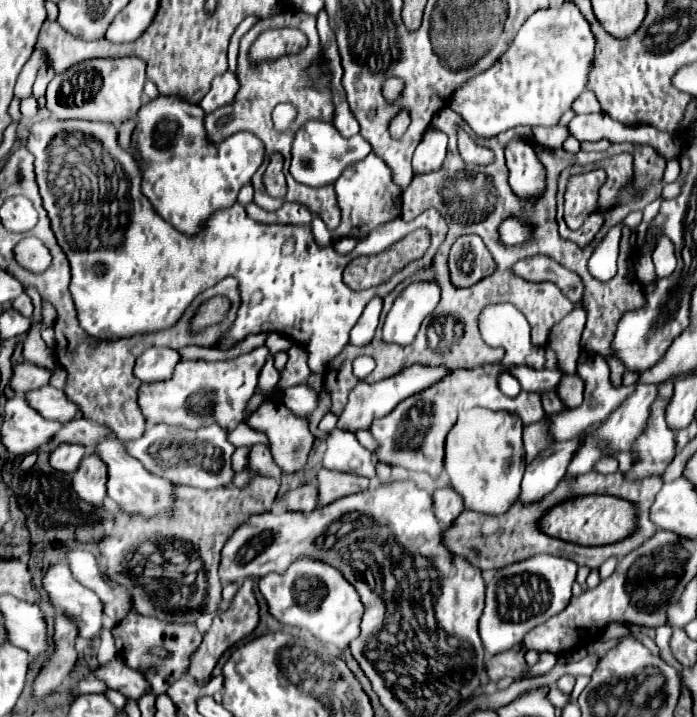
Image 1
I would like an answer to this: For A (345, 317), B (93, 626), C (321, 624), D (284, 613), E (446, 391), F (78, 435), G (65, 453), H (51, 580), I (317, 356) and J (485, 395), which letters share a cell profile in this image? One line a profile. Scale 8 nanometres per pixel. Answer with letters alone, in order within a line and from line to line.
A I
B H
C D
E J
F
G

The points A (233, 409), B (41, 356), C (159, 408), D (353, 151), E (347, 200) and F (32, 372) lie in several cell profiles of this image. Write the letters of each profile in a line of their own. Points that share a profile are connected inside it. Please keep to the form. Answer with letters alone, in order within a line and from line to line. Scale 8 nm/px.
A C
B
D
E
F

